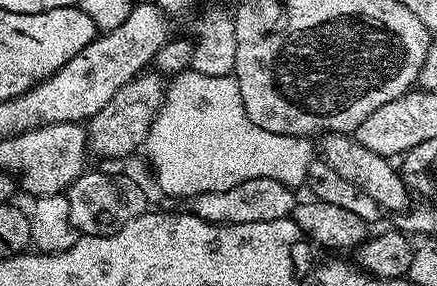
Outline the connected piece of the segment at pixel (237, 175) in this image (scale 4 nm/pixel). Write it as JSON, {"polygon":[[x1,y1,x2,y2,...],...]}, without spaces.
{"polygon":[[186,71,174,74,172,81,175,82,166,86,163,106,145,142,145,156,157,175,157,183,161,183,164,198,190,199,202,193,229,191,229,187,237,187,237,183,249,179,275,179,277,183,292,187,306,182,311,162,317,157,316,146,314,149,305,137,286,137,257,127,245,111,241,87,234,76,218,77]]}

